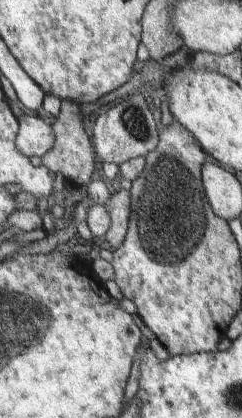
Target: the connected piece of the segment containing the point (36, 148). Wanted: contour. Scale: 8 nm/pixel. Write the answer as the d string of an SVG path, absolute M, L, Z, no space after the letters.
M24 109L19 117L20 134L16 143L28 157L45 156L56 143L56 132L52 124L47 124L35 112Z

